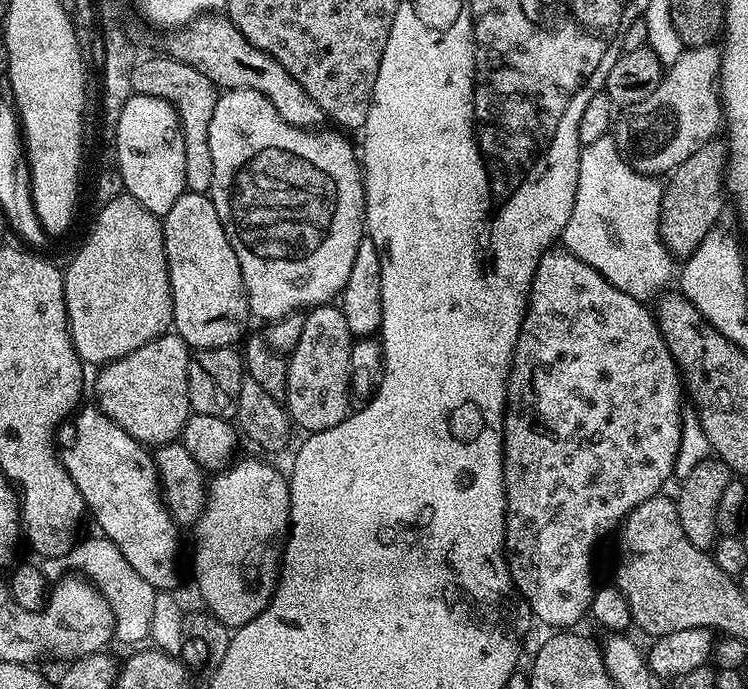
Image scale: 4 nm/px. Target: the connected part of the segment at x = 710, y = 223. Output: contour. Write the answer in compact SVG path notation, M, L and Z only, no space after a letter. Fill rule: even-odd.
M717 138L694 150L694 154L690 154L686 162L677 164L667 177L662 198L660 236L673 257L687 258L694 254L698 242L702 242L702 238L719 225L716 223L724 212L724 200L726 204L727 166L728 149L723 139Z

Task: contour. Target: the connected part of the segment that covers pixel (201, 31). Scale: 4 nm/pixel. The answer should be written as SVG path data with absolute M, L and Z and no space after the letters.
M205 14L192 21L183 30L177 31L176 36L169 42L166 48L167 55L173 56L175 60L186 62L190 66L194 66L194 70L202 70L202 74L206 74L206 78L210 78L210 82L216 84L217 89L231 90L234 88L252 88L258 94L262 94L274 106L274 110L278 110L278 114L282 114L282 118L286 118L286 122L290 122L295 128L315 129L317 126L325 123L326 117L323 110L312 101L306 94L306 90L302 90L300 83L290 75L286 69L276 61L270 54L266 54L262 50L258 50L258 46L254 46L250 41L242 35L242 33L233 26L232 21L224 14Z

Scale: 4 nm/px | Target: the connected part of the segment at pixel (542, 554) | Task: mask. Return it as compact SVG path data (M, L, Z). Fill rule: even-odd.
M556 251L545 252L538 262L528 295L528 309L512 352L512 369L508 371L508 398L504 405L504 503L508 567L512 570L517 593L542 623L549 624L552 630L568 630L583 616L587 617L592 606L592 555L596 552L596 543L612 531L613 535L635 508L661 495L663 488L660 487L673 479L680 445L682 377L666 342L660 337L660 327L656 325L656 316L649 305L610 286L598 270L586 266L586 262L574 254Z

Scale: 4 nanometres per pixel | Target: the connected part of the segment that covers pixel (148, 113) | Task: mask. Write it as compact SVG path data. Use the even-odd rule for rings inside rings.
M133 94L122 106L114 139L123 191L163 218L186 190L186 150L176 108L162 98Z

